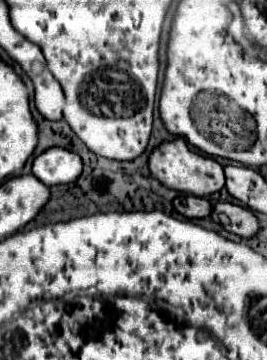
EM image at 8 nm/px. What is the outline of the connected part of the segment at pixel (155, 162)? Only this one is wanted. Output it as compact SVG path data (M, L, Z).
M176 138L172 142L162 142L150 156L150 172L154 178L158 178L164 186L172 188L172 190L178 190L178 192L186 192L186 194L194 194L194 196L210 196L210 194L216 194L224 188L224 168L212 160L212 158L206 158L202 154L196 154L188 148L188 144L182 140L182 138Z

